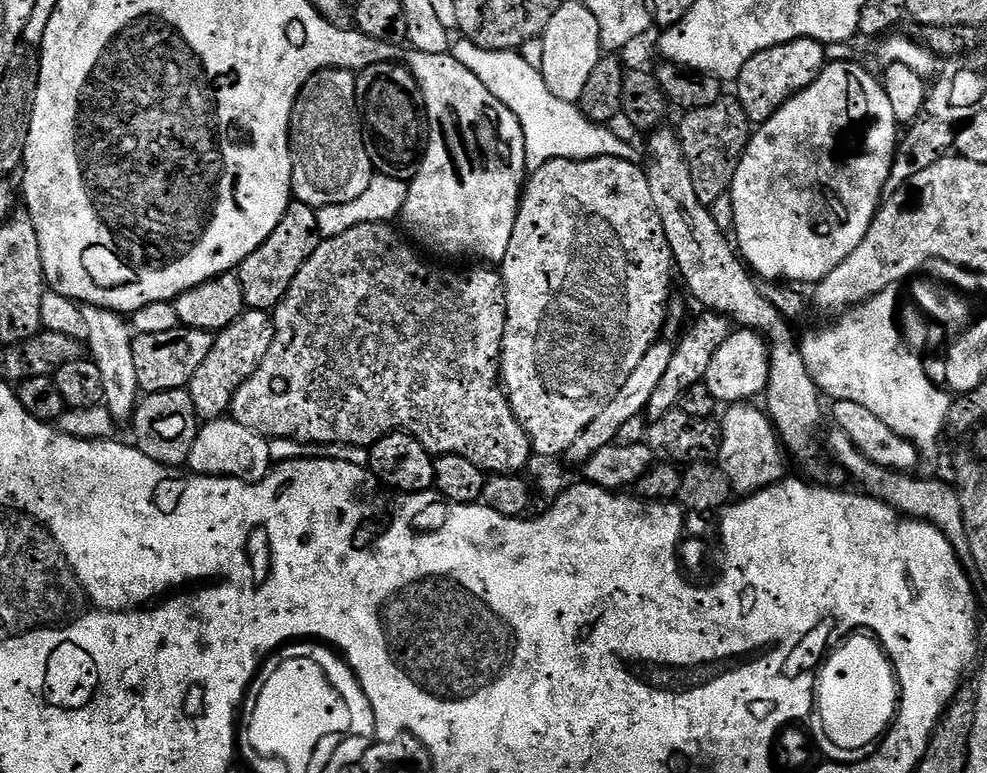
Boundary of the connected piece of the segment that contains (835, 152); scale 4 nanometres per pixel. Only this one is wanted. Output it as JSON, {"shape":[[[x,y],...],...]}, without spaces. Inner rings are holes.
{"shape":[[[832,62],[818,74],[818,78],[806,90],[802,90],[794,98],[790,98],[772,117],[753,131],[746,150],[742,154],[742,162],[738,166],[738,174],[734,174],[732,183],[732,200],[734,206],[734,244],[745,264],[761,281],[764,282],[791,282],[793,285],[809,284],[815,286],[827,278],[866,238],[866,230],[870,230],[876,210],[882,203],[885,195],[884,187],[888,176],[892,172],[892,162],[896,159],[898,143],[898,123],[890,106],[883,83],[876,80],[857,62]]]}

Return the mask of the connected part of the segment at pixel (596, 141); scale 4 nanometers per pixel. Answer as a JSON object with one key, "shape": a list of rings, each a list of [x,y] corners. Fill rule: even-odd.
{"shape":[[[460,38],[457,41],[457,44],[455,41],[451,45],[450,55],[458,62],[462,62],[462,66],[466,66],[466,70],[470,70],[470,74],[474,74],[478,82],[482,82],[482,86],[486,86],[486,90],[490,90],[490,94],[494,94],[494,98],[498,98],[498,102],[505,104],[518,118],[524,131],[524,166],[529,173],[537,172],[551,160],[593,160],[609,156],[622,158],[631,164],[641,163],[642,158],[635,143],[627,144],[617,135],[612,134],[607,126],[587,120],[576,104],[562,102],[562,98],[554,98],[554,94],[550,94],[550,86],[546,86],[544,75],[540,73],[540,70],[524,62],[519,51],[482,50],[482,46],[474,46],[474,42],[469,40]]]}

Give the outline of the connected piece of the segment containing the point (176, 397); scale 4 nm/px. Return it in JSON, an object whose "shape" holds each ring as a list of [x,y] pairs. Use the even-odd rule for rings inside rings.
{"shape":[[[183,388],[165,392],[149,392],[136,405],[130,427],[132,427],[133,438],[131,439],[135,447],[139,448],[142,454],[146,454],[146,458],[154,458],[154,462],[179,469],[187,465],[190,446],[194,446],[194,438],[198,431],[196,407],[190,394]]]}

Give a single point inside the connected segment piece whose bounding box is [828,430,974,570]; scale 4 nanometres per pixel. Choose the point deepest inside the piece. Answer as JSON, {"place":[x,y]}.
{"place":[909,495]}

